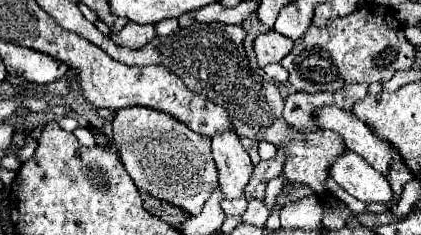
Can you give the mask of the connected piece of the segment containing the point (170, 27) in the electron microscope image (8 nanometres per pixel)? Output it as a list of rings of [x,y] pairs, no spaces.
[[[164,20],[164,22],[156,24],[154,30],[156,30],[156,36],[168,36],[178,30],[178,20]]]

